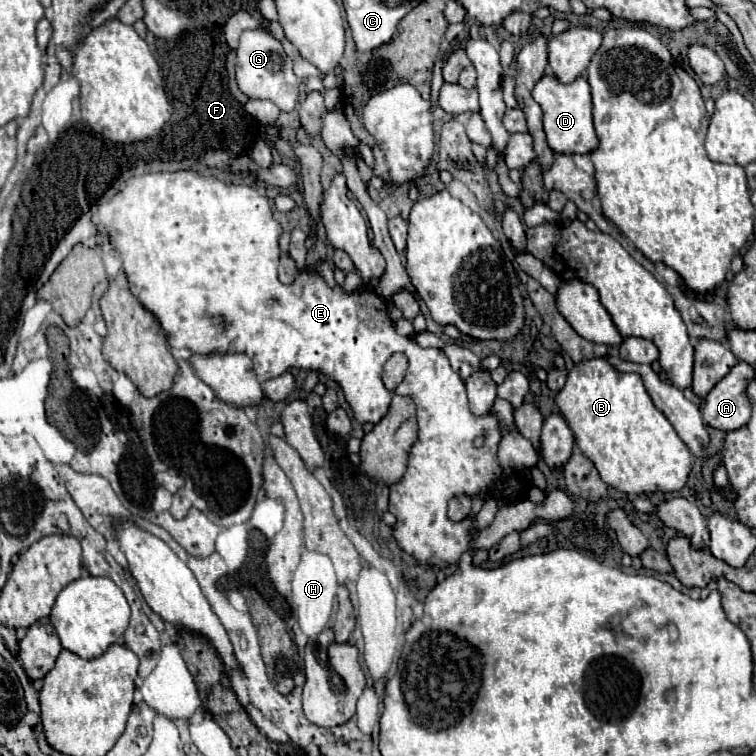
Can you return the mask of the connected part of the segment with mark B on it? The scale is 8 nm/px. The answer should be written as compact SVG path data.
M605 357L581 361L569 371L567 383L557 393L555 403L575 435L579 451L593 461L601 479L607 485L629 495L649 495L649 493L673 493L687 483L687 477L693 467L693 455L687 449L687 445L679 439L667 417L653 405L637 373L619 373L611 369Z

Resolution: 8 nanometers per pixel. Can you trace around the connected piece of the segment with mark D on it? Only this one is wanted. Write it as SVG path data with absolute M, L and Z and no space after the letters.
M545 75L533 89L533 99L543 109L543 127L547 143L555 153L561 155L583 155L591 153L597 147L597 135L591 119L591 91L587 79L579 77L569 85L555 81L555 77Z

